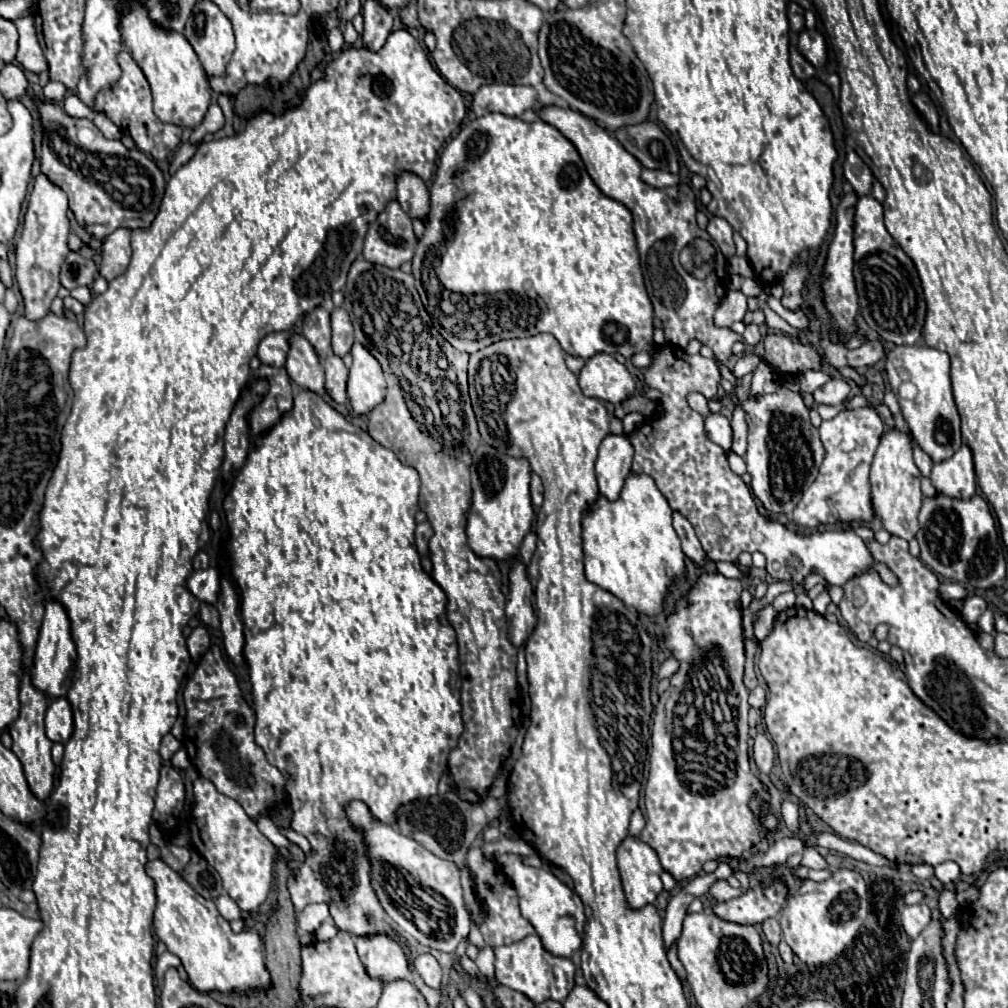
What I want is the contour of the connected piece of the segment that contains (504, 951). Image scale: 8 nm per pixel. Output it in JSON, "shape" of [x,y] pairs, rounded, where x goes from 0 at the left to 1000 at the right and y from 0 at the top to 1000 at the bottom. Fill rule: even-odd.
{"shape":[[[533,927],[523,929],[523,931],[515,933],[507,938],[491,940],[491,966],[493,966],[493,974],[497,978],[519,984],[529,996],[537,996],[541,992],[559,994],[570,978],[570,974],[568,974],[568,966],[570,966],[568,954],[564,950],[549,948],[547,944],[543,944]],[[519,937],[527,937],[527,940],[521,940],[521,944],[527,946],[523,950],[519,948]]]}

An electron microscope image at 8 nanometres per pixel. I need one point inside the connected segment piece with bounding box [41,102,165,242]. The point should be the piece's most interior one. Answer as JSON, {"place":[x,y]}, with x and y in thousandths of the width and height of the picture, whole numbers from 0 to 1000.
{"place":[108,186]}

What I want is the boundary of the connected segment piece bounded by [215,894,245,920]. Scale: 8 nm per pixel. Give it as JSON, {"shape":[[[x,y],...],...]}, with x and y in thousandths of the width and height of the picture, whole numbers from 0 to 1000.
{"shape":[[[219,887],[215,893],[213,893],[213,897],[215,897],[215,903],[217,903],[217,907],[223,911],[223,913],[233,913],[233,911],[243,911],[243,907],[233,899],[233,895],[225,889],[225,887]]]}

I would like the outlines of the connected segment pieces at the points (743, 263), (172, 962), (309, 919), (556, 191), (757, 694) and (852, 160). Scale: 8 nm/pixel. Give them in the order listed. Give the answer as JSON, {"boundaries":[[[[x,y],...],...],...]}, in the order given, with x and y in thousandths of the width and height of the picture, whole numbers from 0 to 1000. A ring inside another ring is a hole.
{"boundaries":[[[[729,253],[722,259],[722,269],[724,272],[733,272],[736,275],[747,274],[747,267],[741,256]]],[[[162,944],[158,950],[156,950],[156,958],[154,958],[154,966],[156,970],[162,970],[162,966],[168,962],[168,960],[178,960],[180,958],[180,952],[170,946],[170,944]]],[[[309,897],[309,899],[303,899],[299,905],[295,905],[293,911],[295,911],[295,919],[297,919],[299,923],[311,925],[311,923],[316,921],[316,917],[318,917],[320,913],[326,911],[326,903],[324,903],[324,899],[320,899],[320,897]]],[[[483,113],[455,129],[436,155],[422,232],[414,240],[408,264],[422,304],[420,274],[428,274],[428,268],[434,274],[438,296],[430,302],[426,298],[428,319],[449,345],[463,351],[495,337],[539,329],[549,331],[563,351],[578,357],[594,349],[626,355],[648,339],[648,304],[638,282],[626,210],[596,192],[570,145],[537,119],[523,123],[515,117]]],[[[751,681],[751,683],[745,685],[743,689],[743,698],[747,702],[757,702],[757,698],[760,696],[760,686],[759,683]]],[[[840,149],[836,169],[838,169],[838,179],[846,185],[850,194],[864,194],[866,173],[864,173],[862,165],[850,155],[848,149]]]]}

